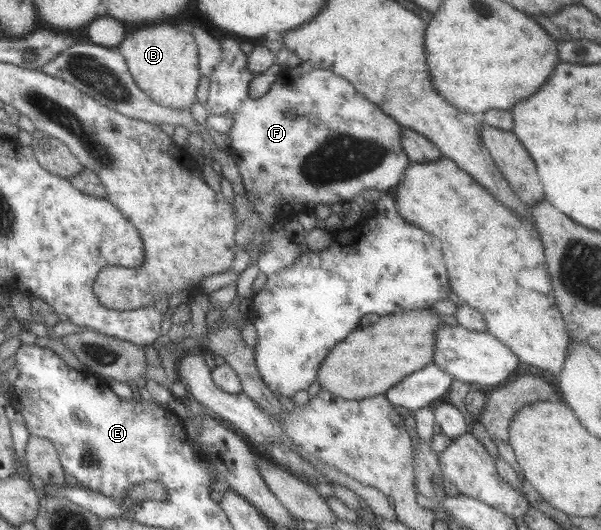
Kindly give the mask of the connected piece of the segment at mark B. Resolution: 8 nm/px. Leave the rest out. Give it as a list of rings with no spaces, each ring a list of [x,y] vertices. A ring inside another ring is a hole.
[[[169,22],[146,24],[127,35],[117,46],[125,58],[135,83],[159,105],[171,109],[190,109],[196,101],[197,85],[201,79],[198,45],[194,35],[185,33],[185,27],[175,27]]]

